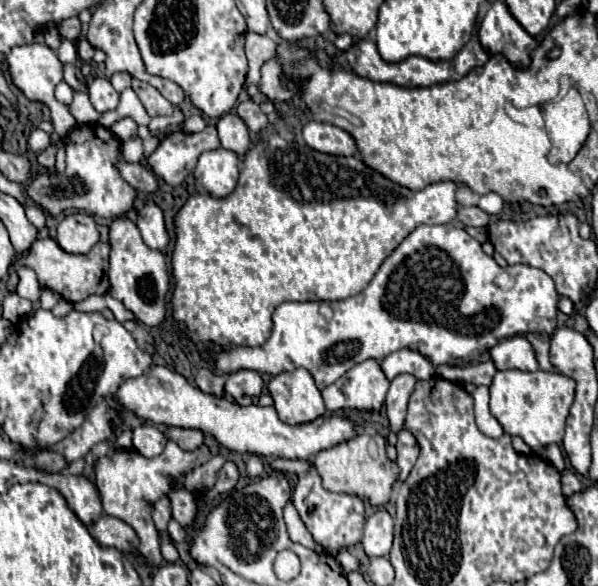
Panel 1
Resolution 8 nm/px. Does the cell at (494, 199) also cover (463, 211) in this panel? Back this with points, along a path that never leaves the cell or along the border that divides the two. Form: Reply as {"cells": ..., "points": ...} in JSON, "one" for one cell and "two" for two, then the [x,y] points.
{"cells":"two","points":[[478,205],[484,212],[486,212],[486,214],[489,214],[492,218]]}

